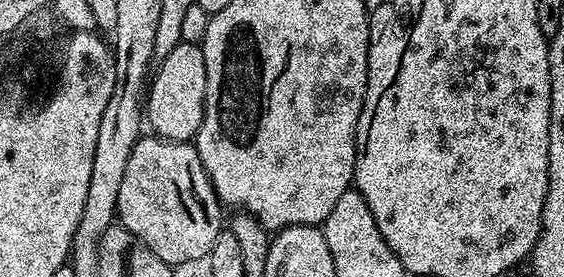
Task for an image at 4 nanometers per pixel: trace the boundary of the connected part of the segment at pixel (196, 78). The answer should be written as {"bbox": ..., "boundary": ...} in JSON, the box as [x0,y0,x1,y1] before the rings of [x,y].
{"bbox":[147,43,207,143],"boundary":[[[180,43],[156,64],[147,87],[147,123],[153,126],[152,134],[173,143],[187,143],[197,138],[197,130],[203,121],[205,94],[207,93],[207,65],[203,61],[200,46],[195,43]]]}

